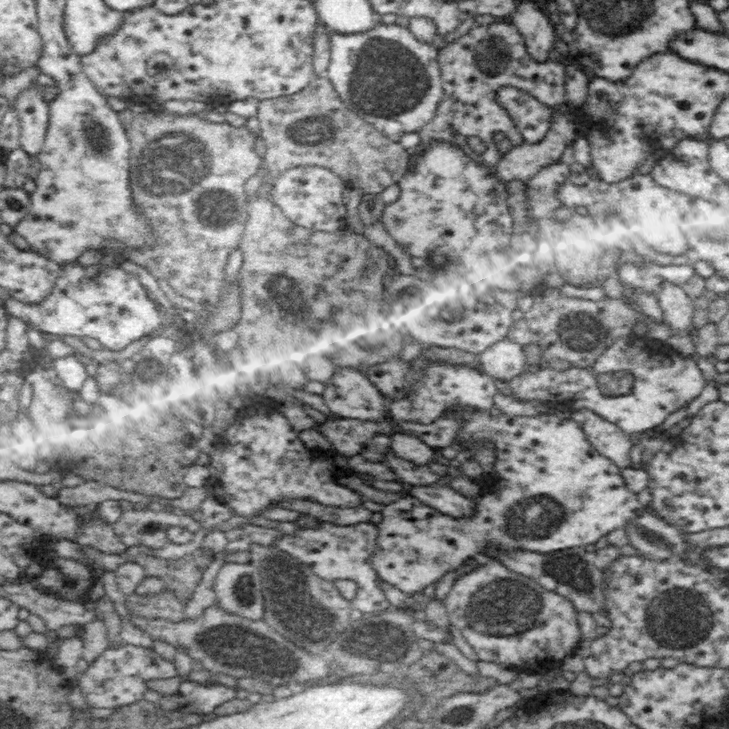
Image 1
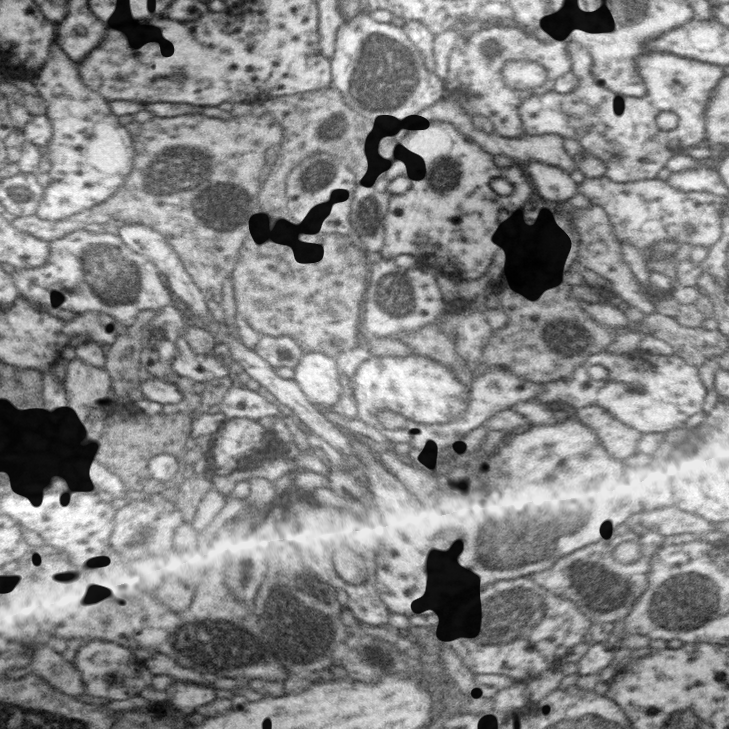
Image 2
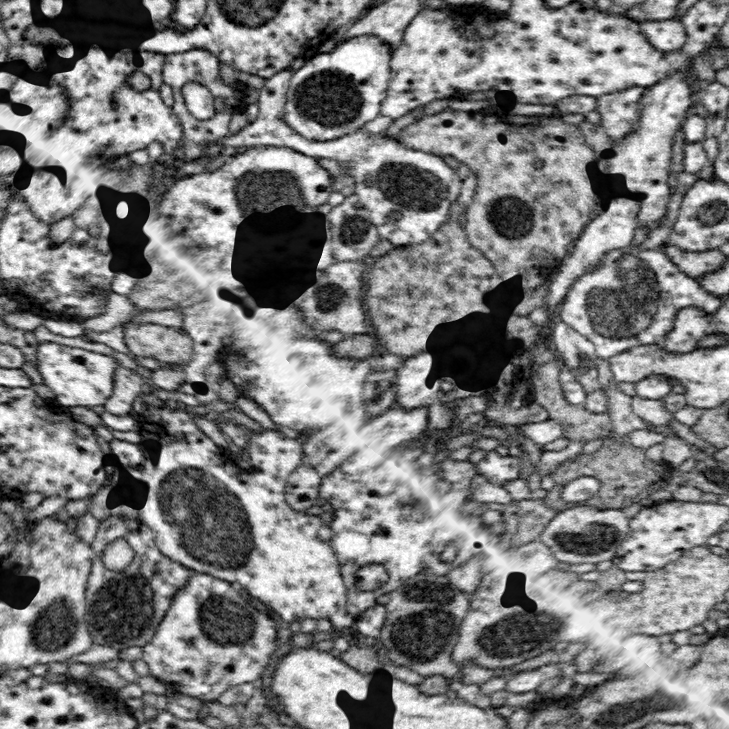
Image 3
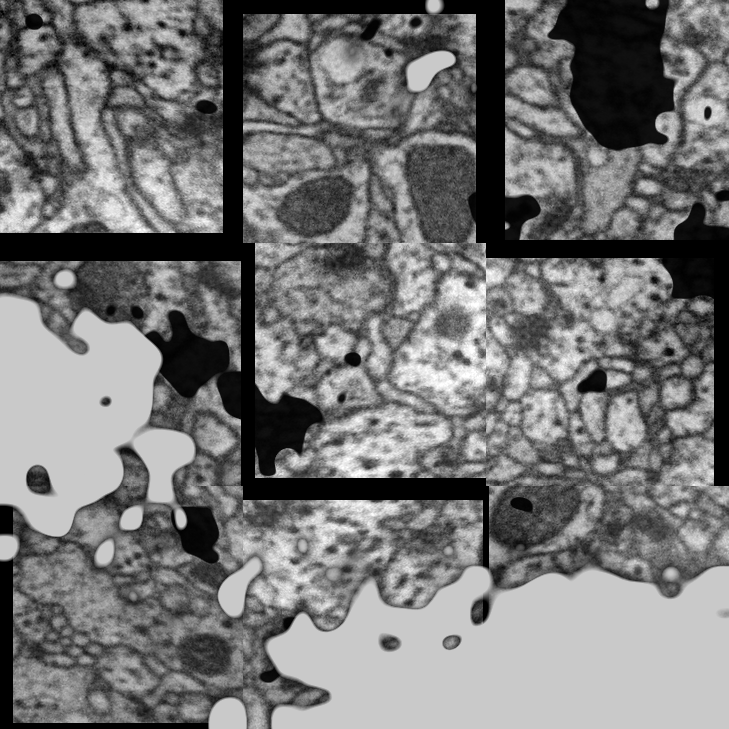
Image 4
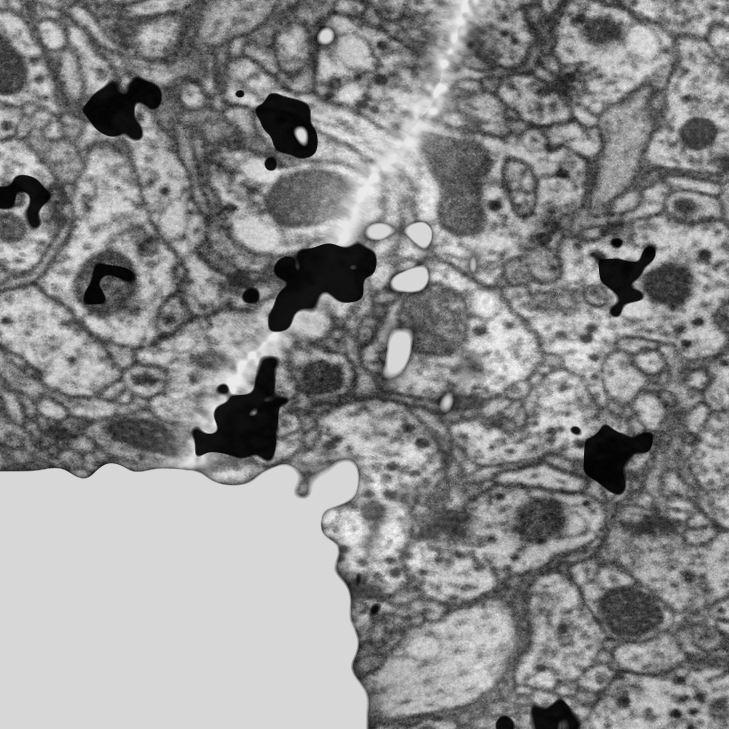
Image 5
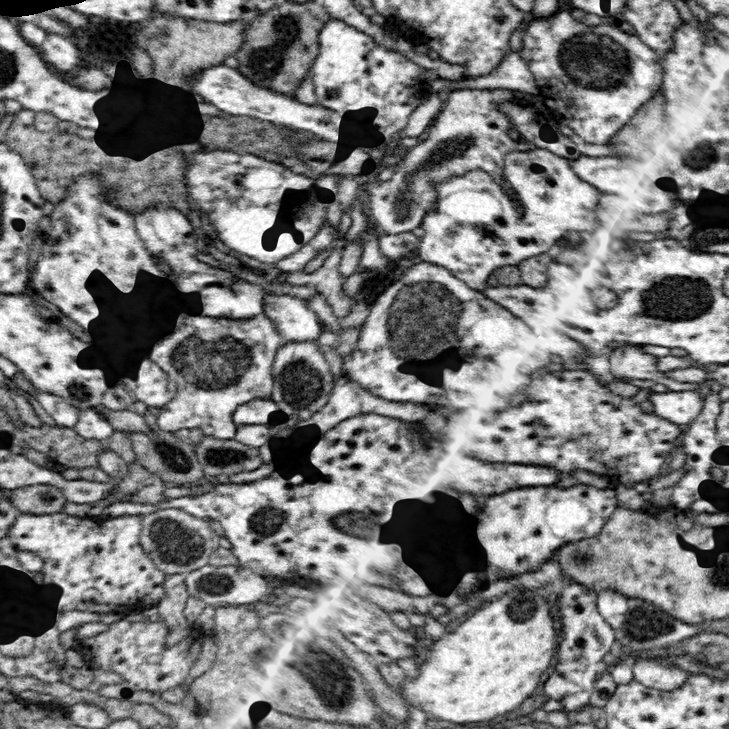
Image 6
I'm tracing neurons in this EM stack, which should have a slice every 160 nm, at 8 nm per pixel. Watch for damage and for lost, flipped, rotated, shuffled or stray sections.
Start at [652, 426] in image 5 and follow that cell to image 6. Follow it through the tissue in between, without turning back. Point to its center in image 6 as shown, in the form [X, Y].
[679, 407]

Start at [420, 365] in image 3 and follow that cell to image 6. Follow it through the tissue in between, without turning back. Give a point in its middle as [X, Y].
[296, 321]

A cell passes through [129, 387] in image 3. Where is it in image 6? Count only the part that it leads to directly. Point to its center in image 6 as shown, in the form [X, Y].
[631, 364]

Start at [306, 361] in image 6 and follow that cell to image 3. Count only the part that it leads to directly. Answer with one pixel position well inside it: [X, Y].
[326, 450]

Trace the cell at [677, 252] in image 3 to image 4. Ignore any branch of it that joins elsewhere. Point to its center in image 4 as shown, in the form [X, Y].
[3, 275]

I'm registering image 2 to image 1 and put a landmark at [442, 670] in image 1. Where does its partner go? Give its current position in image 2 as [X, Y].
[437, 685]

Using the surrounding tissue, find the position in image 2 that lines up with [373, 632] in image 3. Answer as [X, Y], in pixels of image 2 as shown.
[350, 635]

